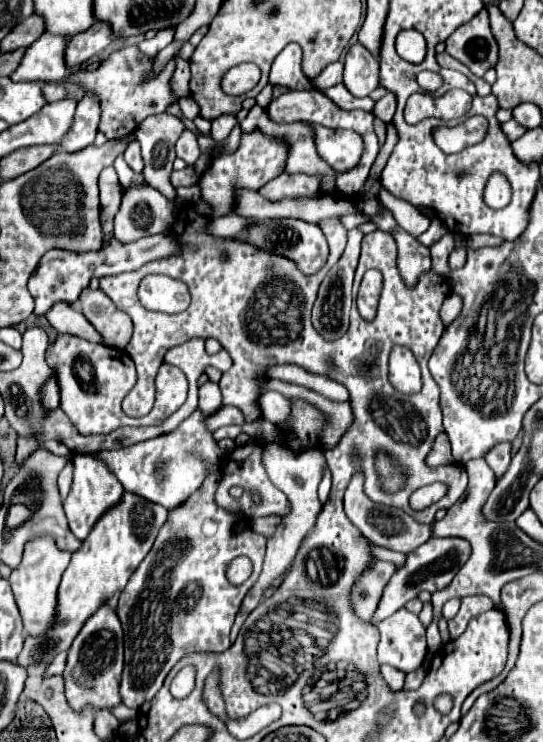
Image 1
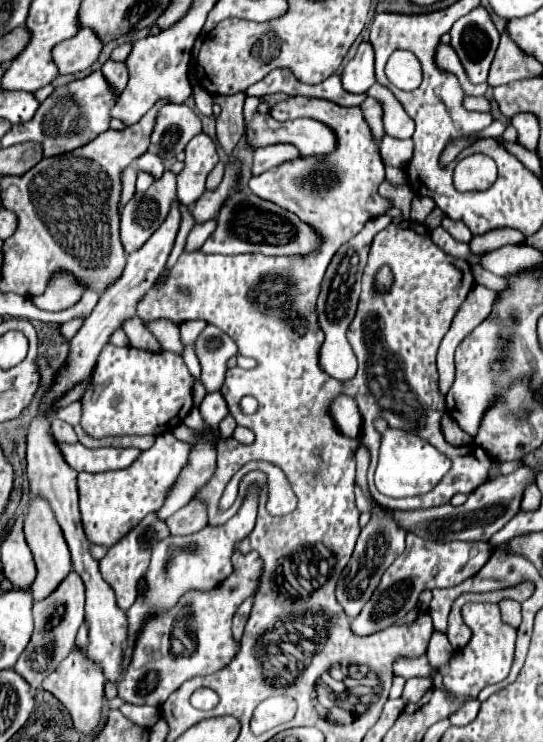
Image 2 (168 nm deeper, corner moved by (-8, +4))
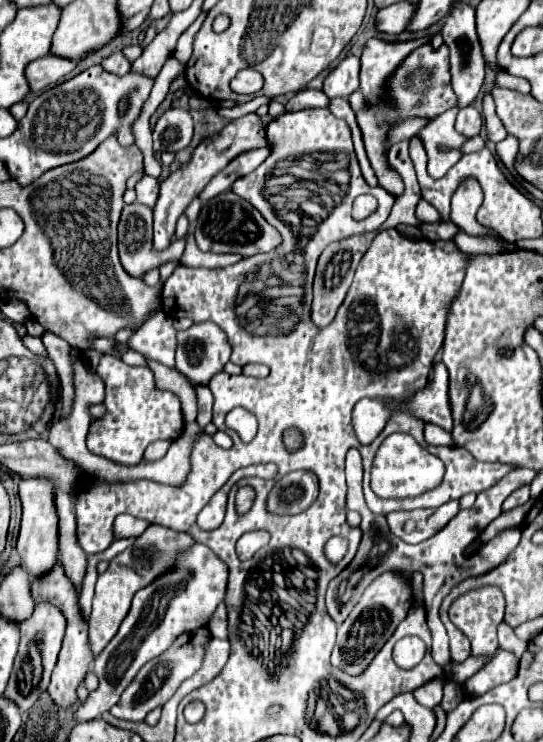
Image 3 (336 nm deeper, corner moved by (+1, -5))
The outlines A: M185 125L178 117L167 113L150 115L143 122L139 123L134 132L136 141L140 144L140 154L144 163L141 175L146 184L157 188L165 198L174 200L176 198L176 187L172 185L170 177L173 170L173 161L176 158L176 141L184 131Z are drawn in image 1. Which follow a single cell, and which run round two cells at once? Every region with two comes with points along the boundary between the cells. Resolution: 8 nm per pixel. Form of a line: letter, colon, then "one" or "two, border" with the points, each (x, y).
A: one

